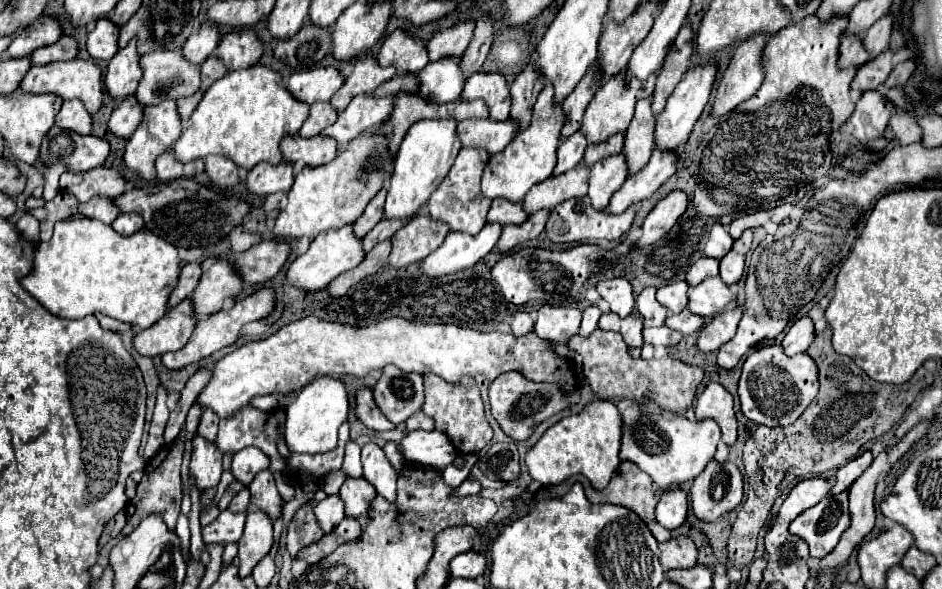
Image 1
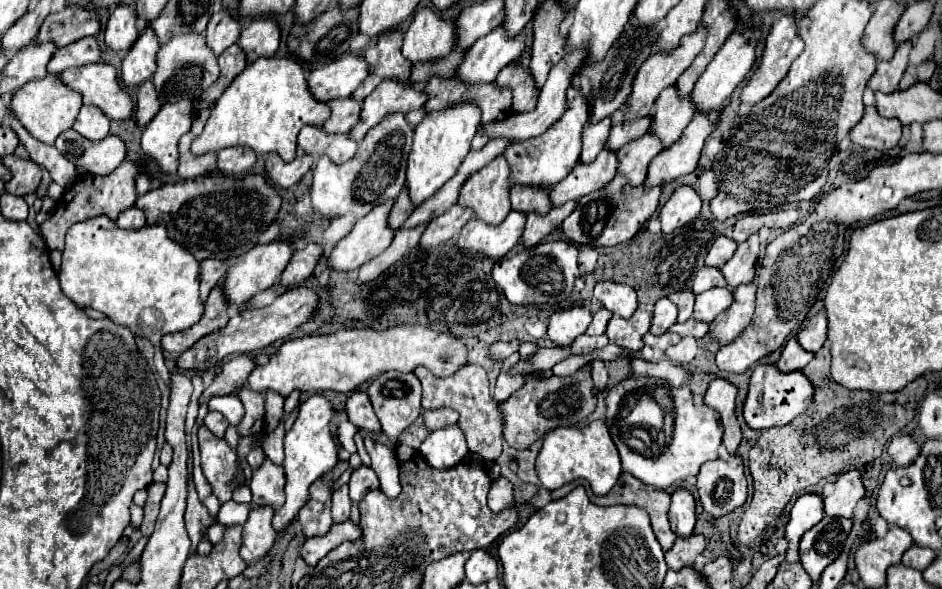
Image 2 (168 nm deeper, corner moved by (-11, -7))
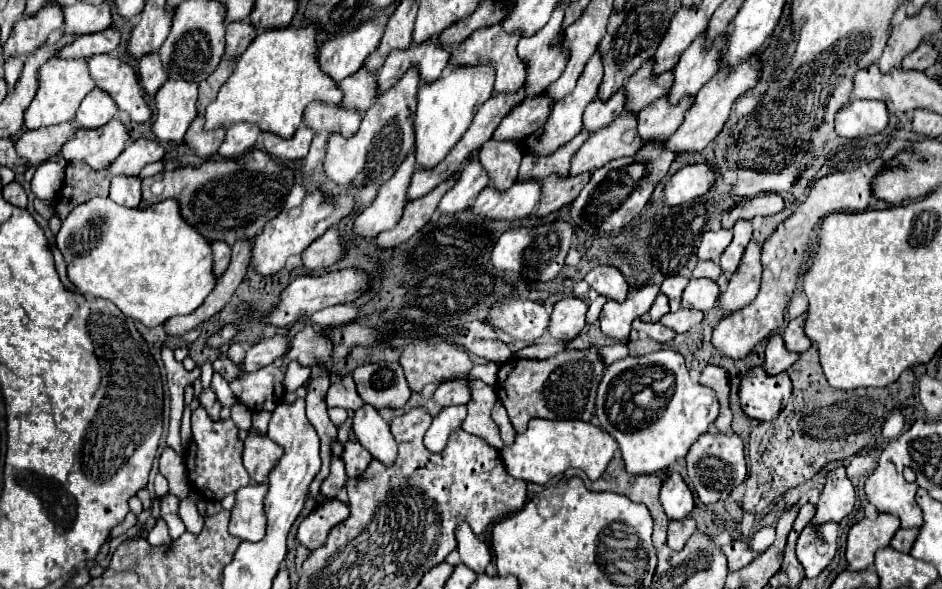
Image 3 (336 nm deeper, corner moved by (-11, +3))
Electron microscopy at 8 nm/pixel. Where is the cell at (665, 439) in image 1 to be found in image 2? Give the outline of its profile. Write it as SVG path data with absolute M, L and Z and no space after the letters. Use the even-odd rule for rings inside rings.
M624 378L622 382L608 388L606 396L606 426L610 436L620 452L622 470L630 472L640 482L666 490L668 486L686 480L688 476L696 476L700 464L718 458L718 446L722 442L724 428L720 426L720 414L706 406L694 404L692 392L688 386L672 388L664 378ZM622 388L642 388L642 396L654 398L658 406L658 418L646 416L642 420L634 420L628 414L622 414ZM656 396L670 396L670 398L656 398ZM664 400L664 402L662 402Z

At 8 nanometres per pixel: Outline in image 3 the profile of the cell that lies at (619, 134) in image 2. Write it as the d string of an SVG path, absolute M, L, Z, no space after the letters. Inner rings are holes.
M646 62L624 86L626 110L638 114L648 104L656 102L660 96L666 96L672 86L672 80L674 80L672 72L664 72L656 80L652 80L652 64Z

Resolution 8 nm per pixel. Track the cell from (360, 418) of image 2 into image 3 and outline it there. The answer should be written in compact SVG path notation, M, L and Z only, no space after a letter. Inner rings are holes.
M344 376L342 380L334 382L326 394L326 404L328 408L340 406L346 410L356 410L364 406L364 400L360 400L360 394L356 392L356 382L352 376Z

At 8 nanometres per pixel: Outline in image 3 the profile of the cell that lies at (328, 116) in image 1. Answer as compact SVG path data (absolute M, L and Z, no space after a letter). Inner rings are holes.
M360 68L354 76L338 82L338 88L344 92L342 108L356 108L362 116L376 100L376 74Z

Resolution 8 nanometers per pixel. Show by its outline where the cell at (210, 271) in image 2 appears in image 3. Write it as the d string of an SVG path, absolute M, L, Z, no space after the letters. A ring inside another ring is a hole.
M218 240L218 242L212 242L212 252L214 252L214 276L220 278L230 264L230 246Z

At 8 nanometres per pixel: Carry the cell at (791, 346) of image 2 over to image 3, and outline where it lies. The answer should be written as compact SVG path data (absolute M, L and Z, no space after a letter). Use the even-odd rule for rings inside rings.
M772 334L766 346L766 360L764 360L764 368L768 374L780 374L786 368L790 368L796 360L800 358L800 354L796 352L788 352L788 348L784 348L784 340L780 334Z

